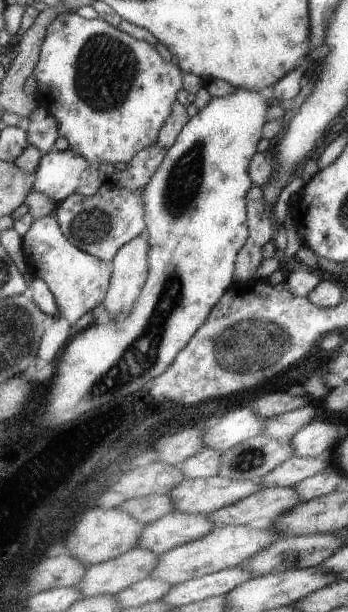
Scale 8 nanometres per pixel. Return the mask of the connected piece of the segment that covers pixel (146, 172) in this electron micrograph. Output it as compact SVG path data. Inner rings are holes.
M160 142L143 148L125 166L119 166L96 194L70 195L58 204L55 220L74 246L99 259L111 261L114 255L135 236L146 232L145 188L154 173L161 168L168 148Z

